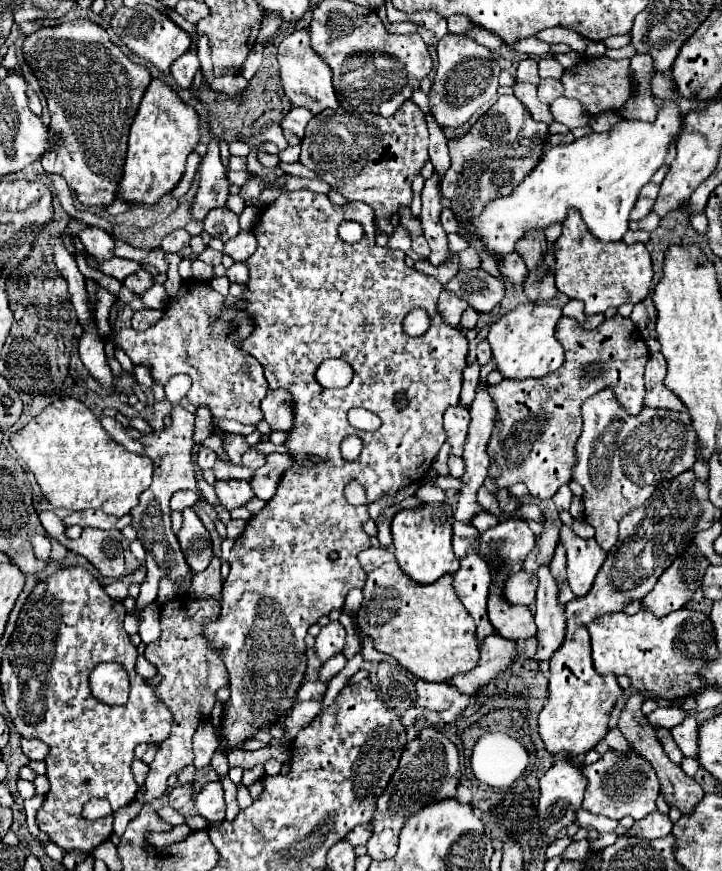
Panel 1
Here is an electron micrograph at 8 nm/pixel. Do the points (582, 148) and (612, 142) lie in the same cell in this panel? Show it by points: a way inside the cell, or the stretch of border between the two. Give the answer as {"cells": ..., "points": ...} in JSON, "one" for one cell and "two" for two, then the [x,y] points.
{"cells":"one","points":[[597,149]]}

